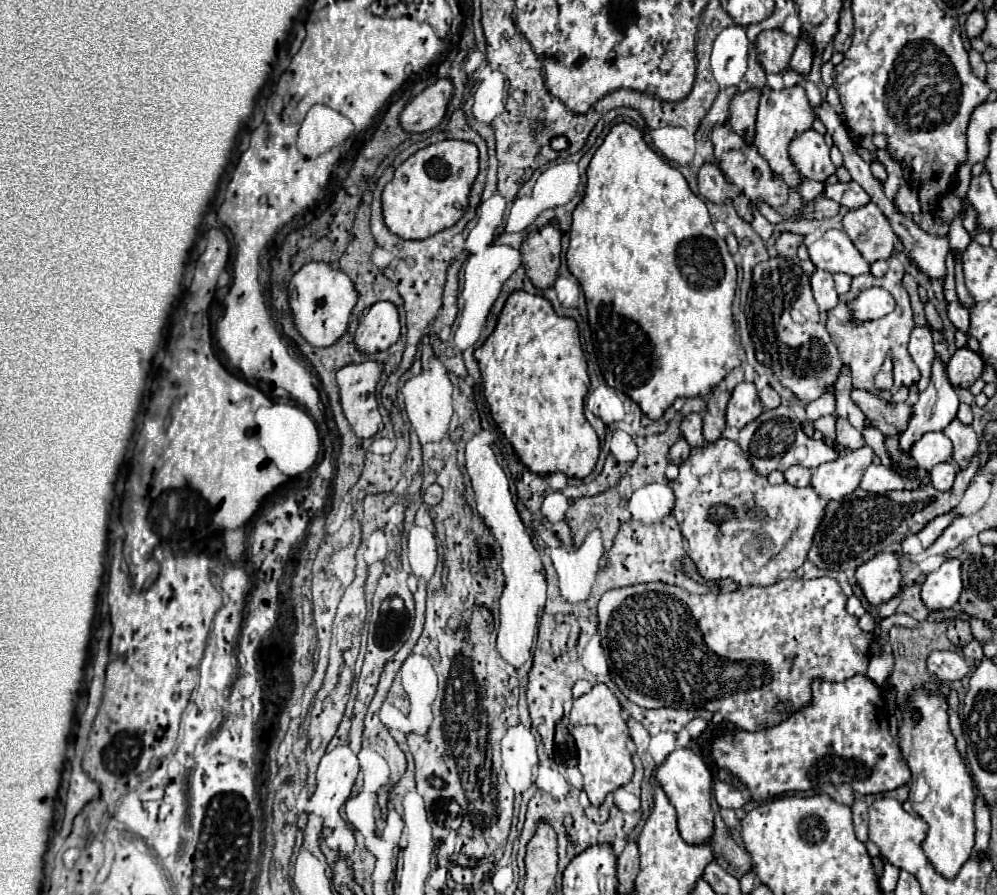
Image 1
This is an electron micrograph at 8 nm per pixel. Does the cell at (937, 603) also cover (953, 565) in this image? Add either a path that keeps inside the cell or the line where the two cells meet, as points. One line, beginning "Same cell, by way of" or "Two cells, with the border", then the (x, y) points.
Same cell, by way of (946, 587)

